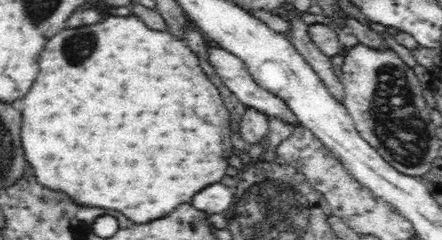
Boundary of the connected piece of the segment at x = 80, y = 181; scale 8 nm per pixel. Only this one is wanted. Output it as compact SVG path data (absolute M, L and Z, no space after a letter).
M108 16L100 23L82 27L66 28L59 31L46 45L39 55L40 61L38 77L32 83L30 93L22 99L22 149L26 161L32 165L36 181L52 191L62 191L76 205L84 207L102 207L102 209L116 209L124 213L134 223L148 223L172 213L180 203L190 201L198 191L204 187L218 183L224 177L228 167L226 159L232 155L232 141L230 141L230 115L224 107L218 89L210 79L204 75L198 63L198 57L187 46L184 39L180 39L165 30L159 31L148 28L140 18L133 16Z

